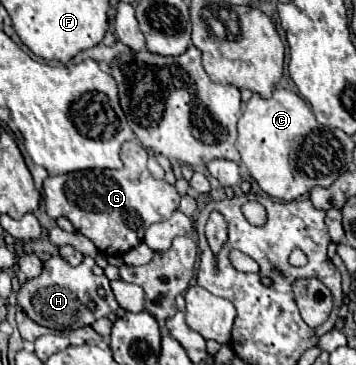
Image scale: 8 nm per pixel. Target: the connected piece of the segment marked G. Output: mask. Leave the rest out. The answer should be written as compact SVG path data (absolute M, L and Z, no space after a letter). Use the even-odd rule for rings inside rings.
M135 140L125 142L121 146L121 160L125 164L121 170L79 170L61 176L49 176L43 182L47 214L51 218L59 218L59 216L67 218L75 226L75 230L85 234L89 240L93 240L93 244L105 256L123 256L125 252L129 252L131 248L143 242L143 234L151 224L167 220L179 208L179 194L175 186L169 184L167 180L155 178L147 170L147 152L139 142Z

